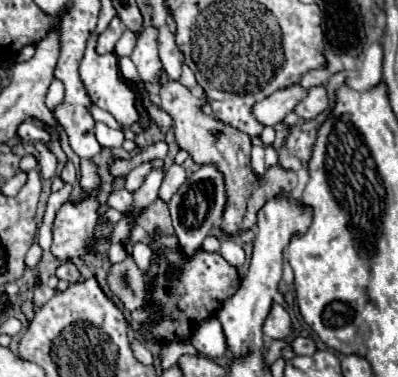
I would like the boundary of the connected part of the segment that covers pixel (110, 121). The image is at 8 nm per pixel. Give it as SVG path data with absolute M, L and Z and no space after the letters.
M90 104L90 106L88 106L88 110L90 110L90 114L92 114L92 118L94 118L96 122L104 122L104 124L108 124L110 128L122 131L122 126L120 126L120 124L112 118L112 114L108 114L106 110L102 110L102 108L94 106L94 104Z

